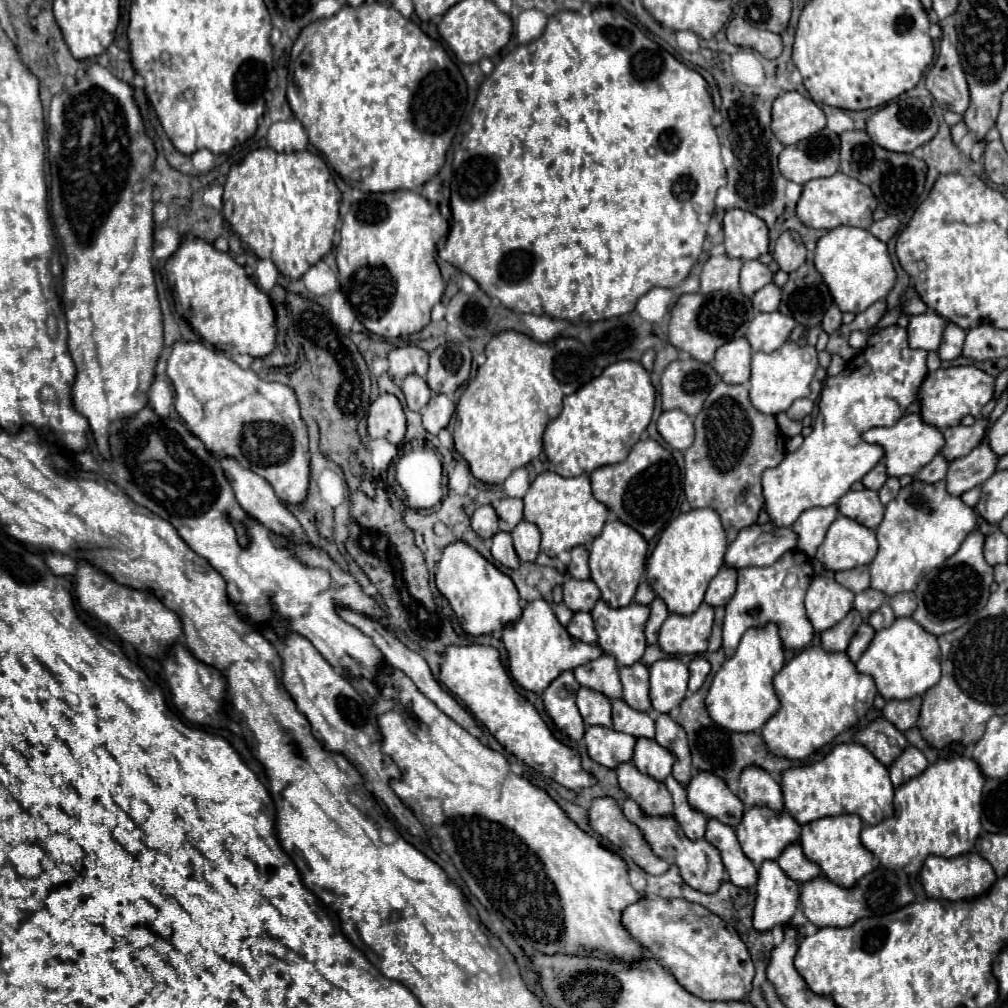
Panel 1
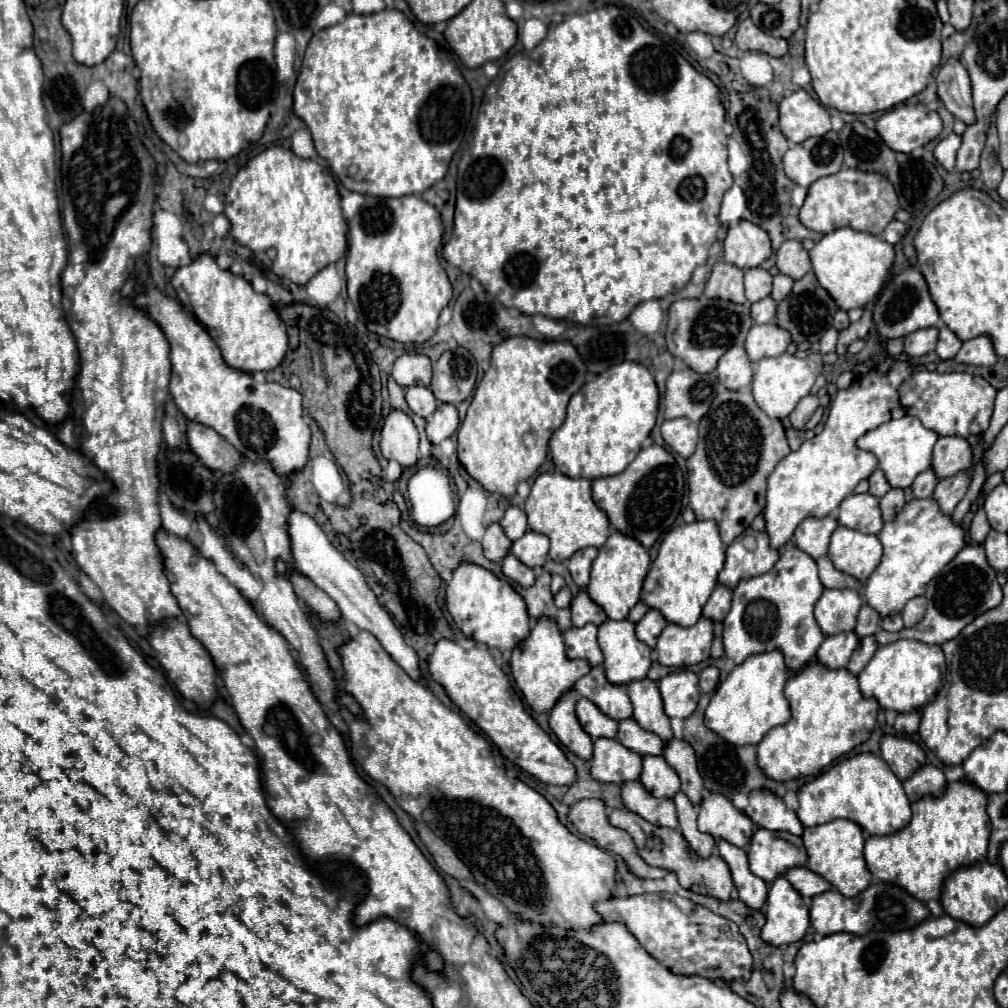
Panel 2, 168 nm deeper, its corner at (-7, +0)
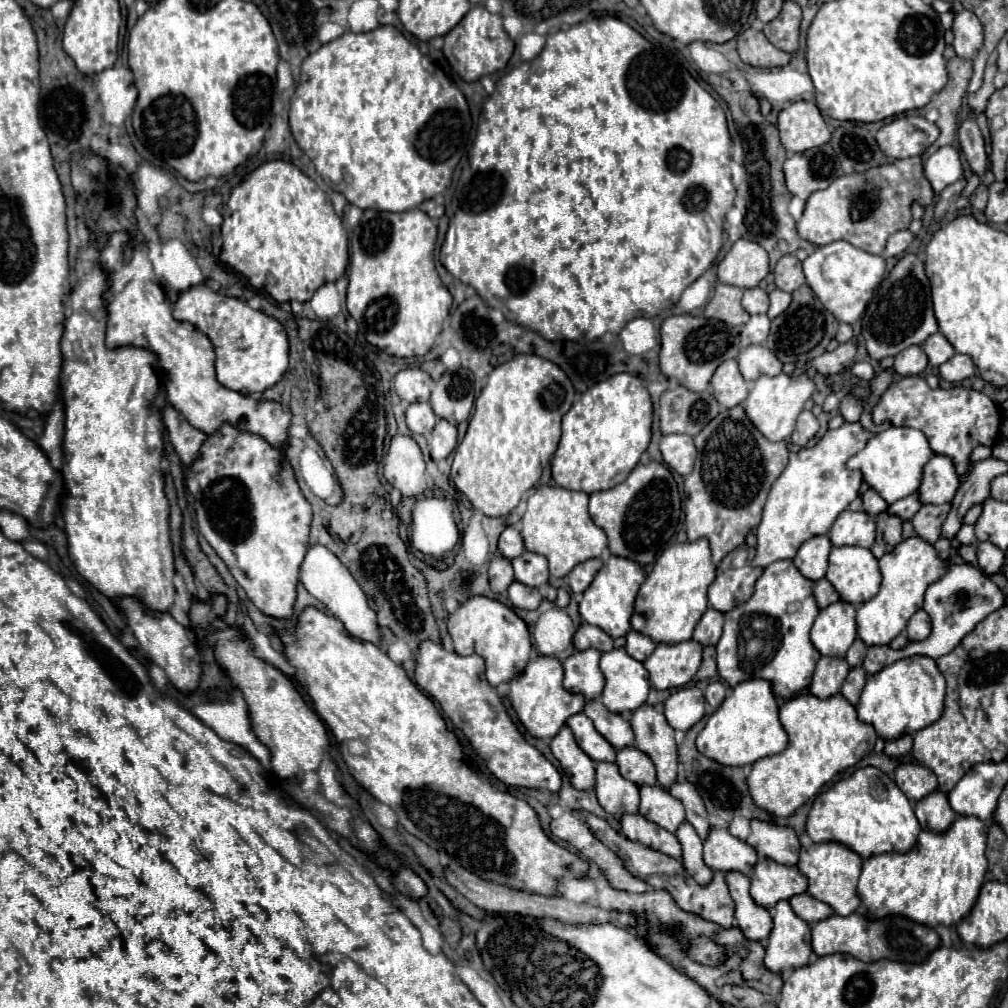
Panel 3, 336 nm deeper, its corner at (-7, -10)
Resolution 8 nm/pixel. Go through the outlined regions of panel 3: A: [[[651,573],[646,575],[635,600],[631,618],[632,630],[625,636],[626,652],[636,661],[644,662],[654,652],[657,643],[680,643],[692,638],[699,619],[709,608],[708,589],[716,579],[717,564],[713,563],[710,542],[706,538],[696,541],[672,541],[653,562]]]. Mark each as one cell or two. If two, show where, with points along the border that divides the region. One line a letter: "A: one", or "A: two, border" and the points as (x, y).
A: two, border (632, 630), (647, 634), (656, 644)

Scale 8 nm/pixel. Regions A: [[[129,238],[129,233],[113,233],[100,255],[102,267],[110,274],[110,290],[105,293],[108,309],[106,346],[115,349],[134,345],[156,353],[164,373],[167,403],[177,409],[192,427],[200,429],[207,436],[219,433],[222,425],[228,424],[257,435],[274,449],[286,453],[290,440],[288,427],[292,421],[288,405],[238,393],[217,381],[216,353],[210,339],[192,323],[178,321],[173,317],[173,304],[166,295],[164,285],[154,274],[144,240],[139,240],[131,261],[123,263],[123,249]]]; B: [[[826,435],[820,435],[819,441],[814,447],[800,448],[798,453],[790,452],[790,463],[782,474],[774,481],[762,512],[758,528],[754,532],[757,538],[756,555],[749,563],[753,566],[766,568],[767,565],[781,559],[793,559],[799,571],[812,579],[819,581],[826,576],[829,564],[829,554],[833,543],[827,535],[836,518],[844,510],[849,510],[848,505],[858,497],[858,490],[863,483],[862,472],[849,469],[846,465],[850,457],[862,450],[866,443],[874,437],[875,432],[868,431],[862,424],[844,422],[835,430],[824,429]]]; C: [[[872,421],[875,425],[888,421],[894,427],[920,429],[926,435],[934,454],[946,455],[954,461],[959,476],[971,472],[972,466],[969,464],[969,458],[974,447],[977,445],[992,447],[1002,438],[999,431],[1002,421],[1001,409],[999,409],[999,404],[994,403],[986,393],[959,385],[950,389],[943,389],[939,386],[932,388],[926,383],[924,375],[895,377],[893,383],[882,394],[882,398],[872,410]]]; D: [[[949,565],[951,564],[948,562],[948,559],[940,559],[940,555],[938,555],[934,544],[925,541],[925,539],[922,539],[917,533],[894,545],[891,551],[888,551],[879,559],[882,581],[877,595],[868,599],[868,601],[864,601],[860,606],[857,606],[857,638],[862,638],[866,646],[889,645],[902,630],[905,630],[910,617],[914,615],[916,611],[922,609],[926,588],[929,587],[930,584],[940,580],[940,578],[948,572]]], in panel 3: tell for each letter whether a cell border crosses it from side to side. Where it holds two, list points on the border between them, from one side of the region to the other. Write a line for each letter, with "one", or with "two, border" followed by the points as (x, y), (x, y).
A: one
B: two, border (826, 534), (816, 534), (807, 538), (799, 546), (793, 558)
C: one
D: one

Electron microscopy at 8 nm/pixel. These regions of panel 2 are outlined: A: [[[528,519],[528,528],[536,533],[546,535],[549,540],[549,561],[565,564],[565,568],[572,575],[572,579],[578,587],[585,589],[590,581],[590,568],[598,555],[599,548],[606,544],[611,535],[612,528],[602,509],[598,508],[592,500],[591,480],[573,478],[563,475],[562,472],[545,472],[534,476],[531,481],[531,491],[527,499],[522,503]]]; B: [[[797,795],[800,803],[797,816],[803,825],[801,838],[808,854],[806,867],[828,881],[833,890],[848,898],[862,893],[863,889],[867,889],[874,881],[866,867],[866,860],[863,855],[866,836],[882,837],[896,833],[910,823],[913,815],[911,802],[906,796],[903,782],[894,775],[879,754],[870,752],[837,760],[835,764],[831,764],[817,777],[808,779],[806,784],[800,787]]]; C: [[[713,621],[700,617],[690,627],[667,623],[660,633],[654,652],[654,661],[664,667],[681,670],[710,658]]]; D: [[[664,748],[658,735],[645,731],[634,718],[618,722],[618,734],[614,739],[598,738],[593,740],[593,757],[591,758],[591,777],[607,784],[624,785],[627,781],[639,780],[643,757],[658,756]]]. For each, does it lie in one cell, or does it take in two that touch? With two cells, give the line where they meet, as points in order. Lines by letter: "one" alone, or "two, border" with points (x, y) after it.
A: two, border (598, 548), (595, 546), (580, 548), (564, 563)
B: two, border (803, 828), (827, 822), (834, 818), (848, 818), (853, 820), (866, 835)
C: one
D: two, border (615, 738), (629, 748), (642, 758)

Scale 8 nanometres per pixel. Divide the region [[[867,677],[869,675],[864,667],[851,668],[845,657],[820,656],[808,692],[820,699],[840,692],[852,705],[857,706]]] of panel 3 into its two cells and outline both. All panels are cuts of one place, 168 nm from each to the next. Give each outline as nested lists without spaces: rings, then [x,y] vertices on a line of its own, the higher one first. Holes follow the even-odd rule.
[[[820,656],[820,660],[816,662],[808,692],[817,695],[820,699],[827,699],[827,696],[835,695],[841,691],[850,668],[845,657]]]
[[[856,666],[850,668],[850,672],[842,684],[841,691],[839,691],[840,694],[843,695],[845,699],[848,699],[852,705],[857,706],[867,677],[869,677],[869,675],[866,673],[864,667]]]

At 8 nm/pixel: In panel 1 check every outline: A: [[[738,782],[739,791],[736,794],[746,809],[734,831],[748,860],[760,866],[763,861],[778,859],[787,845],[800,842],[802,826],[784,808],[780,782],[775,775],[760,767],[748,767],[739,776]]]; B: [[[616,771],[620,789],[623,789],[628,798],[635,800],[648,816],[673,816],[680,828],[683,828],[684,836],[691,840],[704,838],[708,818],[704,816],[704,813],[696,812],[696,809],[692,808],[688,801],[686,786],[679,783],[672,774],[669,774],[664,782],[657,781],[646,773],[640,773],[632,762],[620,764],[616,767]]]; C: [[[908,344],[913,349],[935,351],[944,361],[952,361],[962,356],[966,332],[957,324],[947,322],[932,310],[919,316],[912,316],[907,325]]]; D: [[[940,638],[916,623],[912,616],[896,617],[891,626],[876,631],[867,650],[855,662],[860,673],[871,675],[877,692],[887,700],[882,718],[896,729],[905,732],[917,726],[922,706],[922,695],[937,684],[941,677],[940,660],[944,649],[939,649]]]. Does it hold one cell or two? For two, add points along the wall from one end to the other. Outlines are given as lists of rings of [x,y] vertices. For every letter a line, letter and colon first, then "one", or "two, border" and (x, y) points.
A: two, border (783, 807), (781, 811), (776, 811), (764, 804), (755, 804), (752, 807), (746, 808)
B: two, border (664, 782), (667, 791), (671, 795), (672, 815)
C: two, border (948, 322), (942, 332), (942, 339), (939, 342), (937, 351)
D: two, border (921, 696), (915, 694), (909, 698), (890, 698), (887, 700)

